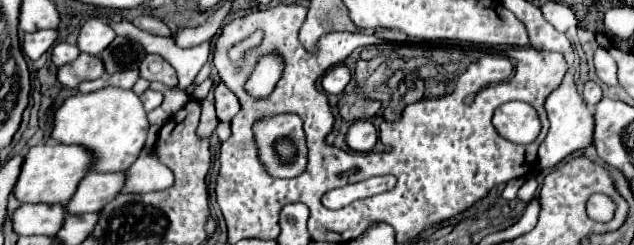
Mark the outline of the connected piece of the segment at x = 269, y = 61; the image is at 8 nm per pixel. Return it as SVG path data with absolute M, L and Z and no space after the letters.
M268 53L262 55L254 67L254 71L250 73L244 89L252 95L252 97L268 97L272 93L272 89L276 87L276 83L280 81L284 71L284 59L278 53Z

